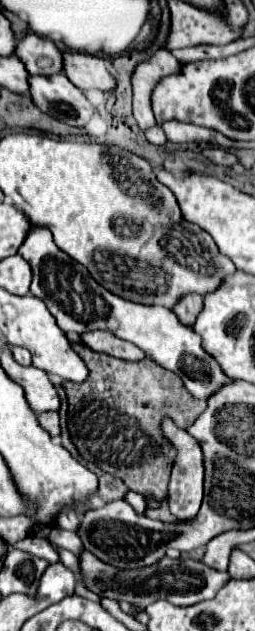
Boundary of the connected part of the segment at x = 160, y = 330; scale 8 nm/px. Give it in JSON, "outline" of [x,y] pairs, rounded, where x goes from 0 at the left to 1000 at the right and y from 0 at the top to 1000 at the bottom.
{"outline":[[[125,357],[118,372],[102,376],[71,401],[118,417],[133,433],[118,464],[180,480],[188,493],[220,502],[220,512],[251,528],[290,525],[306,531],[329,531],[345,525],[400,521],[447,528],[471,537],[518,540],[573,563],[588,563],[596,572],[706,594],[729,616],[769,632],[816,632],[863,613],[918,607],[918,601],[894,597],[871,582],[800,556],[792,537],[784,531],[769,531],[761,521],[722,518],[690,506],[690,499],[643,487],[565,487],[518,477],[486,477],[463,468],[439,468],[431,461],[392,455],[322,420],[306,420],[290,410],[267,407],[267,401],[220,391],[188,363]]]}

